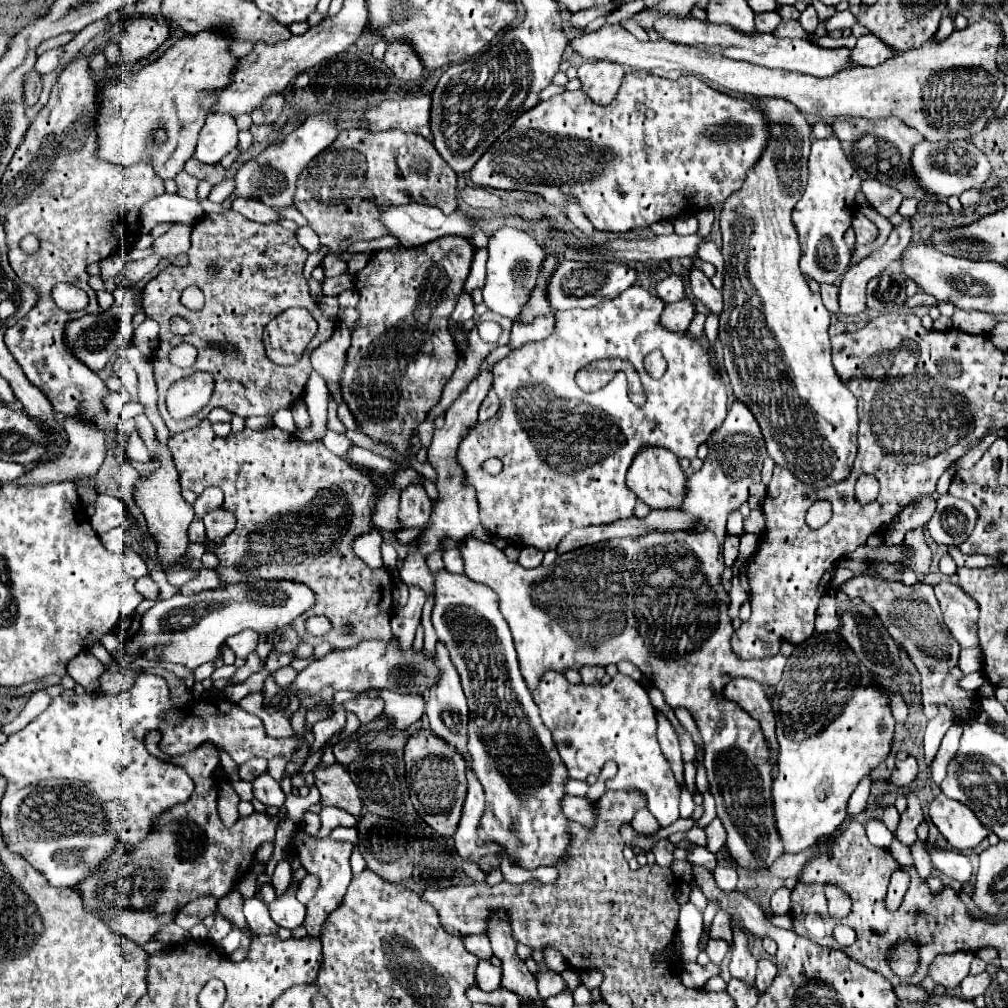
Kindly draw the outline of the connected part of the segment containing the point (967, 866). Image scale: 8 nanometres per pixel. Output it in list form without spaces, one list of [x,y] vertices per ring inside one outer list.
[[[925,843],[925,845],[927,845],[927,851],[929,851],[931,859],[933,859],[933,865],[943,875],[949,875],[951,879],[955,879],[955,881],[959,881],[963,885],[969,883],[969,879],[971,879],[971,863],[969,863],[967,855],[937,849],[931,843]]]

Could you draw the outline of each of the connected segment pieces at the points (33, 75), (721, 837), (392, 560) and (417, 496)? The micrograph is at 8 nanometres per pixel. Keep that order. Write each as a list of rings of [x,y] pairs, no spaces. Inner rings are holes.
[[[35,69],[29,71],[25,75],[25,83],[23,83],[23,101],[25,101],[25,105],[33,105],[39,99],[41,87],[43,87],[41,73],[37,73]]]
[[[715,817],[707,827],[705,827],[705,833],[707,833],[707,849],[711,853],[717,853],[723,845],[725,845],[725,827],[721,823],[719,817]]]
[[[383,542],[381,545],[383,565],[386,568],[394,568],[397,564],[397,552],[391,543]]]
[[[409,485],[405,491],[401,491],[399,517],[407,527],[425,525],[425,521],[431,519],[431,511],[433,511],[433,505],[423,487]]]

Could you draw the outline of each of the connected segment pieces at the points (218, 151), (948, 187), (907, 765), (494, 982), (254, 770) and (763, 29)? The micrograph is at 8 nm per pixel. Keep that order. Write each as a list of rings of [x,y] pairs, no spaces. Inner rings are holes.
[[[207,115],[207,121],[199,133],[195,159],[205,165],[217,165],[237,145],[237,125],[227,115]]]
[[[923,141],[915,145],[911,161],[923,189],[935,193],[937,197],[951,197],[961,195],[967,189],[981,189],[991,177],[991,163],[987,155],[971,141]]]
[[[909,756],[909,759],[905,759],[905,761],[897,761],[897,767],[895,767],[893,775],[891,775],[891,781],[897,783],[897,785],[907,787],[917,774],[918,762],[913,756]]]
[[[479,961],[475,979],[477,979],[477,987],[481,987],[483,991],[493,991],[501,985],[501,967],[491,965],[489,961]]]
[[[251,759],[251,761],[247,761],[245,765],[239,767],[241,779],[249,781],[249,783],[255,781],[263,773],[267,773],[267,761],[263,761],[263,759]]]
[[[773,11],[773,13],[757,13],[755,15],[755,29],[759,33],[773,33],[775,27],[779,25],[781,17]]]

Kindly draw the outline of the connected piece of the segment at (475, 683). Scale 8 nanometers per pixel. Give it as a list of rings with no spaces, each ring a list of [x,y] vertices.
[[[439,571],[437,577],[435,577],[435,607],[433,607],[433,627],[437,631],[437,637],[439,641],[449,649],[449,657],[453,661],[453,665],[457,667],[457,673],[461,677],[461,683],[463,683],[463,691],[465,691],[465,697],[467,697],[467,703],[469,703],[469,753],[471,753],[471,765],[475,769],[475,775],[479,777],[483,789],[485,789],[485,799],[487,799],[487,805],[485,805],[485,813],[481,817],[481,829],[485,831],[485,835],[497,843],[501,847],[501,851],[497,853],[497,857],[501,859],[503,855],[509,857],[511,865],[517,865],[521,869],[527,869],[527,871],[535,871],[539,867],[555,867],[559,865],[565,857],[567,857],[567,849],[569,849],[569,843],[571,843],[571,833],[567,831],[567,823],[569,819],[565,817],[563,809],[561,809],[561,801],[563,797],[567,795],[565,793],[565,783],[571,779],[569,773],[567,773],[567,767],[563,765],[563,761],[559,761],[559,753],[555,749],[555,743],[551,739],[551,733],[545,729],[541,717],[539,717],[539,709],[521,677],[521,671],[519,671],[519,663],[517,663],[517,653],[515,653],[515,647],[513,647],[513,639],[511,639],[511,631],[509,631],[509,625],[507,621],[503,619],[501,611],[499,611],[499,605],[497,605],[497,595],[487,589],[487,585],[481,585],[481,583],[475,583],[475,581],[469,581],[465,575],[453,575],[453,573],[447,573],[447,571]]]

